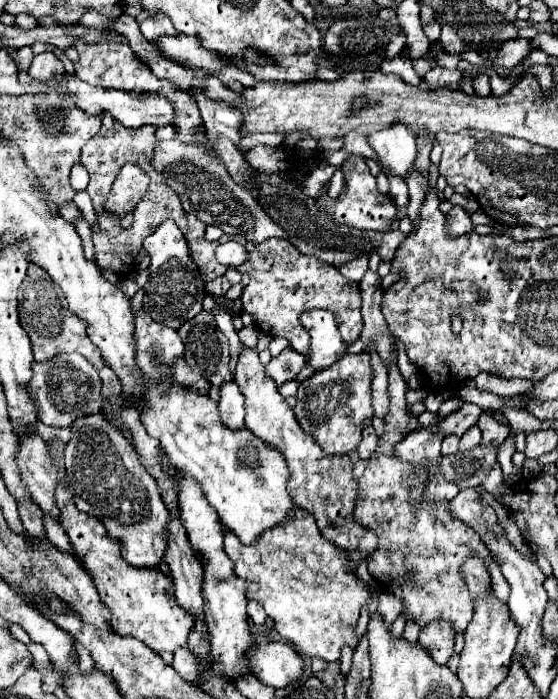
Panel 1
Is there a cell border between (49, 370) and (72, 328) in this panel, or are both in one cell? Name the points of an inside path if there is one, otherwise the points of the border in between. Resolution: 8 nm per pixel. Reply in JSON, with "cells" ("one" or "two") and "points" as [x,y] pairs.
{"cells":"two","points":[[34,361],[48,361],[55,357],[56,354],[62,352],[80,353],[97,368],[102,381],[102,398],[105,401]]}

